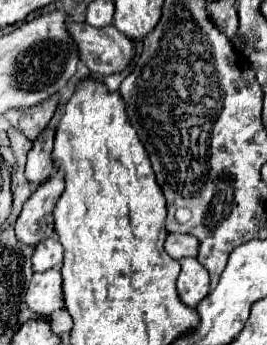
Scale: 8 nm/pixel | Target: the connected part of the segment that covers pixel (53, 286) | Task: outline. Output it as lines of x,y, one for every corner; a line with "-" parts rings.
52,268
48,272
32,276
26,292
26,304
32,312
44,318
64,306
60,268

